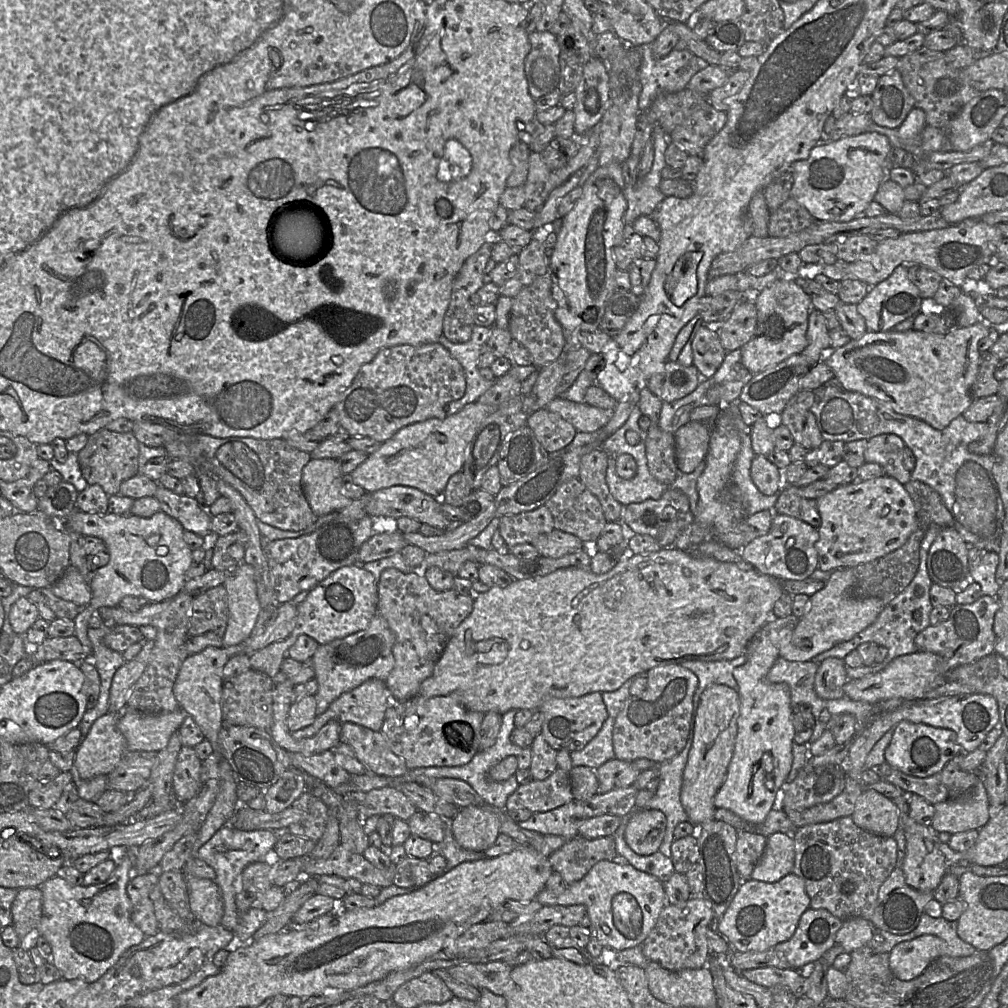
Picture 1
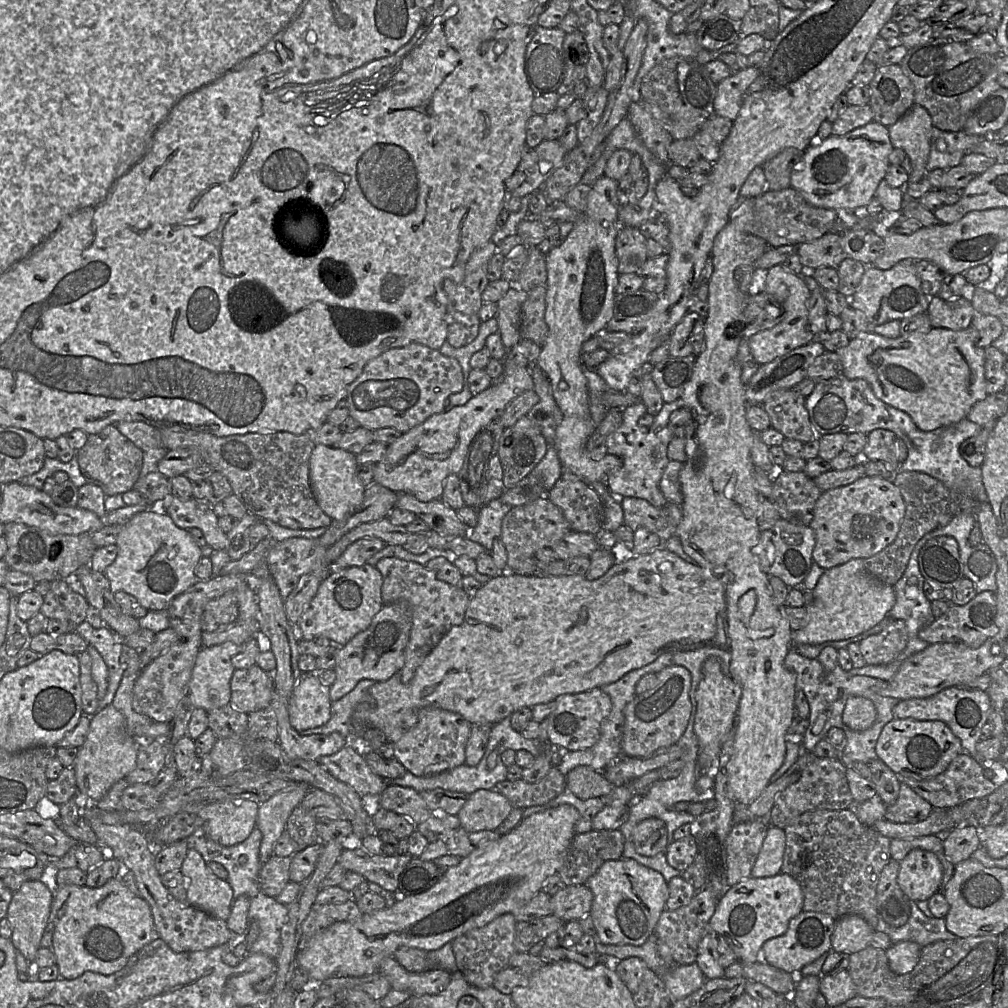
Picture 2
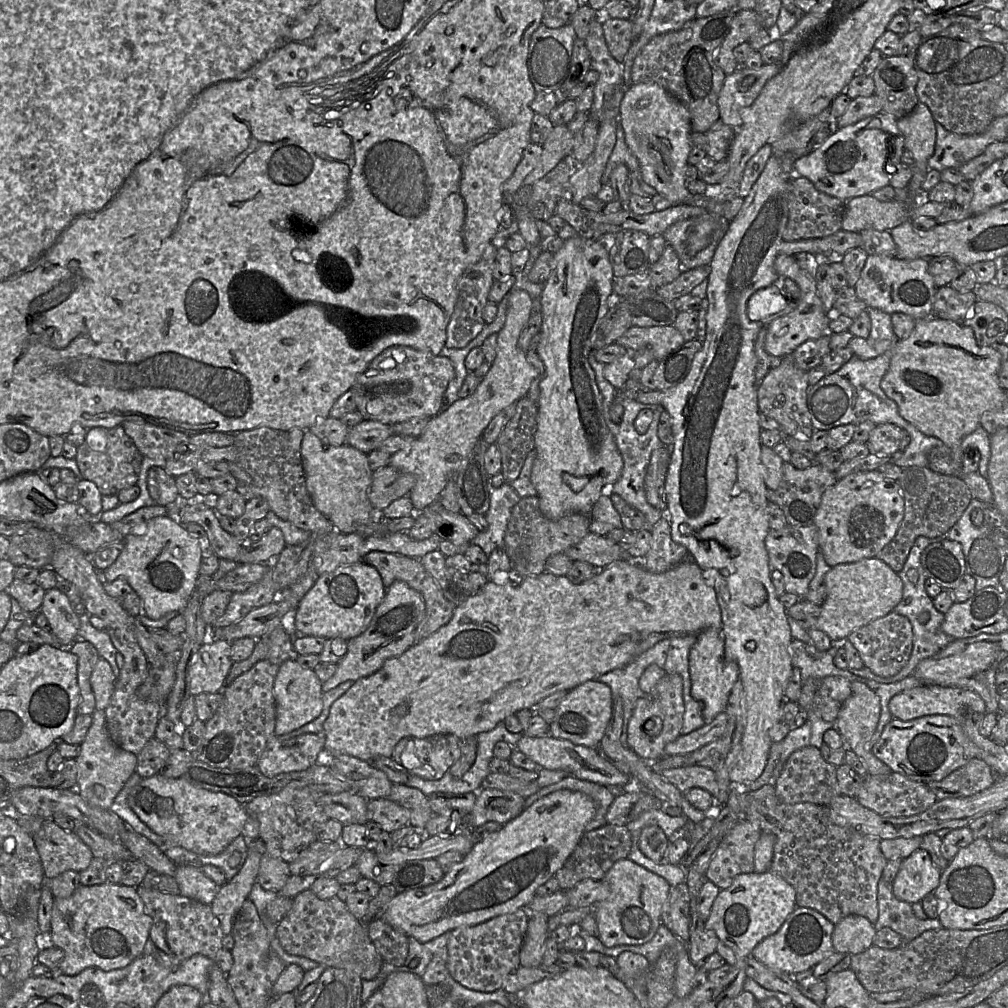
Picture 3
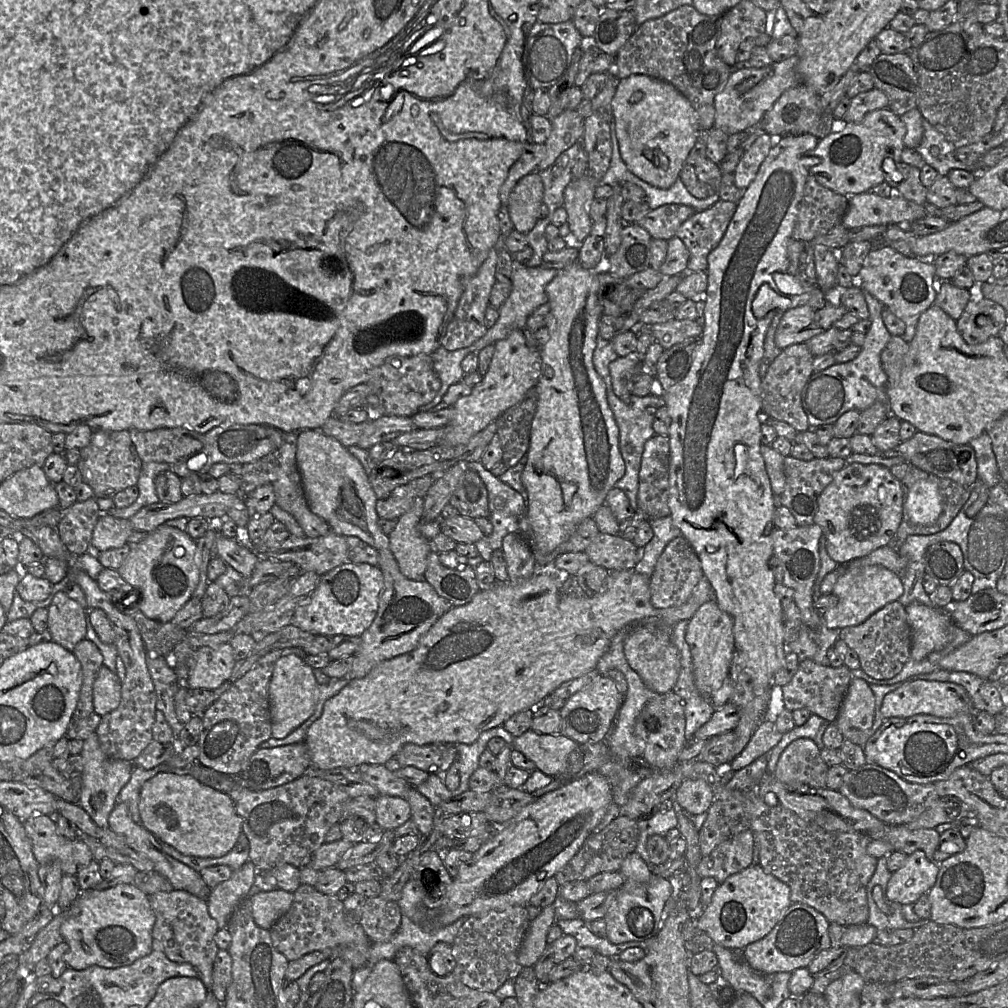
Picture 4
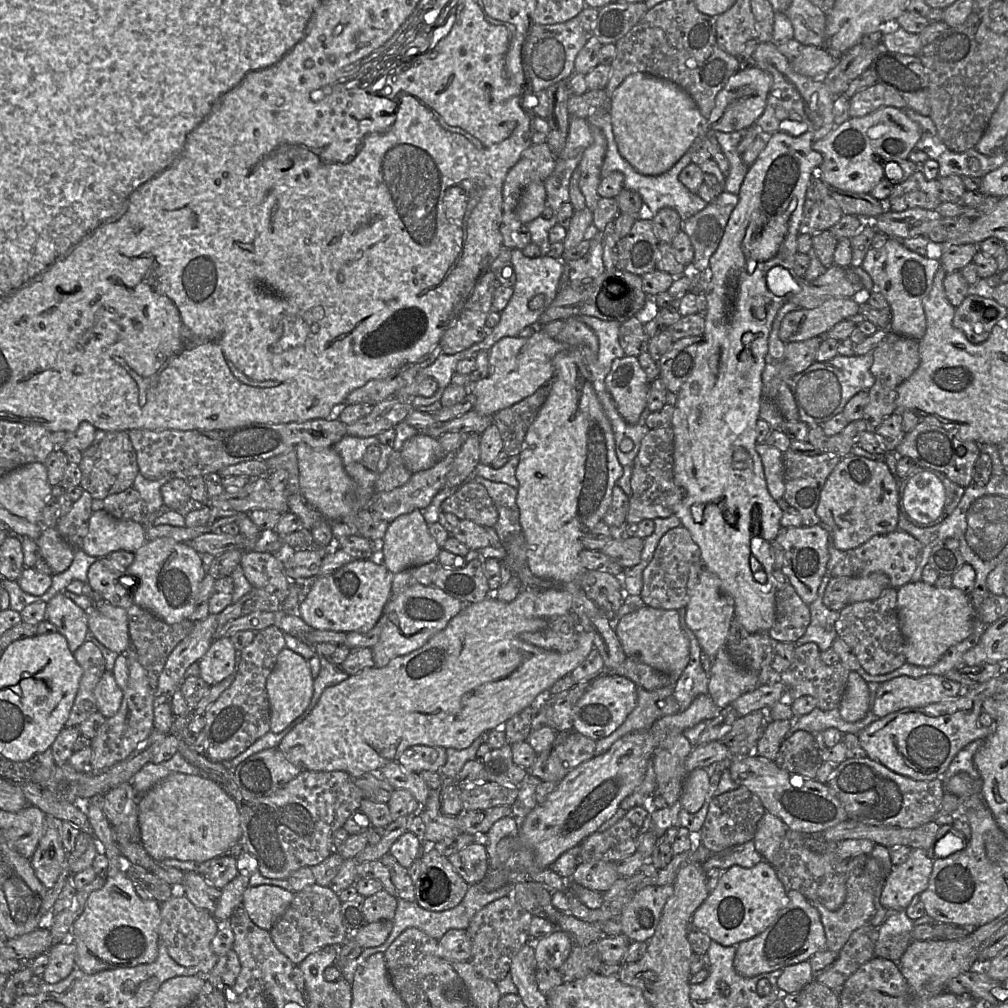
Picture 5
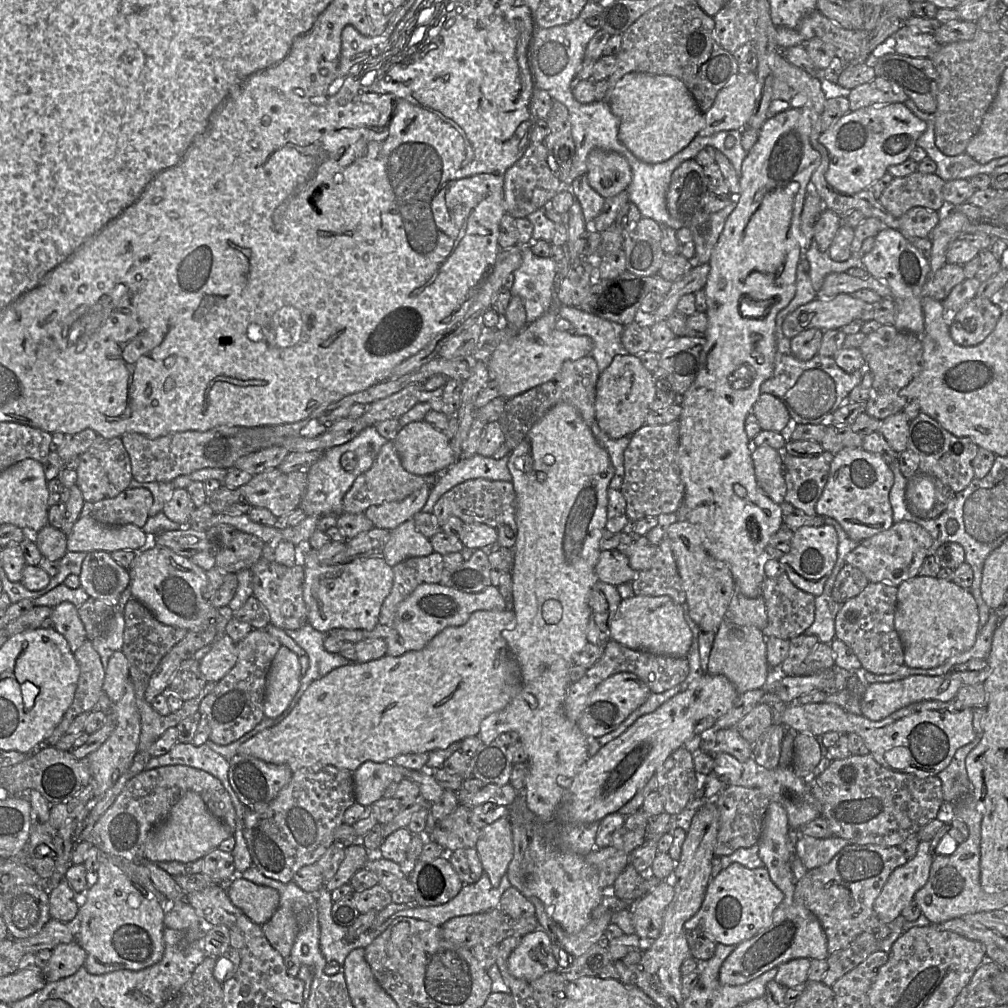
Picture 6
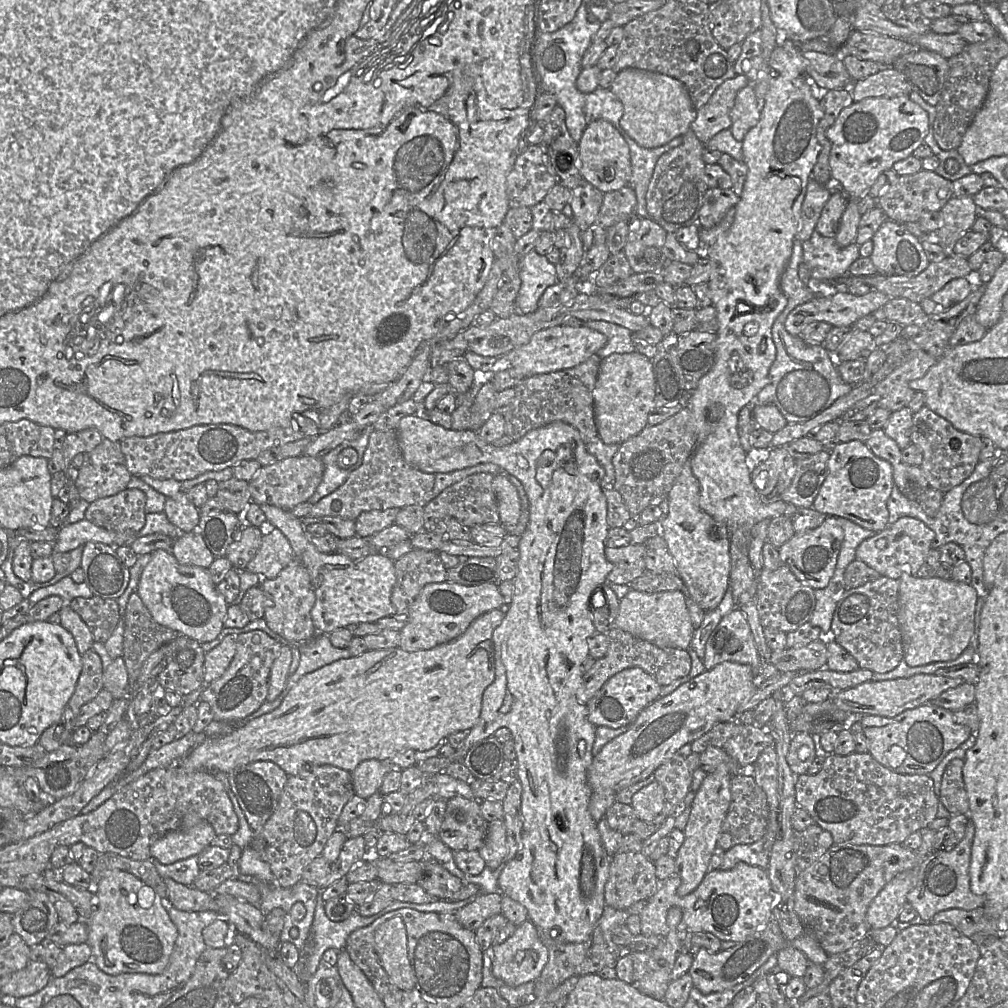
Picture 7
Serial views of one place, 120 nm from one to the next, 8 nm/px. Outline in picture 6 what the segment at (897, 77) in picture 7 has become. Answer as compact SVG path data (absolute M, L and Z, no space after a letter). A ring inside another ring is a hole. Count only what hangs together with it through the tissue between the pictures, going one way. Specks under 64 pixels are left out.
M875 77L870 82L850 90L848 99L850 111L856 111L870 106L904 103L908 96L888 80L882 77Z

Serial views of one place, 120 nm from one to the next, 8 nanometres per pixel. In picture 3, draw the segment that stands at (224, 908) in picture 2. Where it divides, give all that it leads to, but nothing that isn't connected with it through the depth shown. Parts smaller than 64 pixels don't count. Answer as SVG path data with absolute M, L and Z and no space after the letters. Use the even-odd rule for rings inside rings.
M179 865L175 874L182 896L210 905L219 886L206 876L201 868L191 865Z

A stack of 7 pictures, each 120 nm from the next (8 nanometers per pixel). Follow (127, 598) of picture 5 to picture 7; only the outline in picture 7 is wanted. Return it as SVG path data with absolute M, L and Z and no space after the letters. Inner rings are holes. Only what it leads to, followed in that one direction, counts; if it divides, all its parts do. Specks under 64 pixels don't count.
M100 542L83 546L80 568L92 594L104 599L118 599L129 583L129 569L116 553L116 547Z

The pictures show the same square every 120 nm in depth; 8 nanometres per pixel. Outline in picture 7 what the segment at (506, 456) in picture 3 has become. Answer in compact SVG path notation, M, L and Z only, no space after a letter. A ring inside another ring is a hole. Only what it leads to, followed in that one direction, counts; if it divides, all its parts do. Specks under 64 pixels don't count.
M593 354L573 368L524 378L514 387L515 396L503 415L505 435L518 441L533 429L554 421L562 421L575 427L585 444L598 436L594 419L593 390L600 361L600 357Z

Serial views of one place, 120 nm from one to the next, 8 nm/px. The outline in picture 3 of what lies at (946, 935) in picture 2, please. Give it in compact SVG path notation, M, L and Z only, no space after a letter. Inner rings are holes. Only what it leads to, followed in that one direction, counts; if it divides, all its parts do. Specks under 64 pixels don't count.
M880 879L877 890L878 919L873 924L876 930L883 927L899 933L905 942L909 942L927 930L938 930L942 924L938 918L921 920L913 912L912 904L897 899L892 884Z

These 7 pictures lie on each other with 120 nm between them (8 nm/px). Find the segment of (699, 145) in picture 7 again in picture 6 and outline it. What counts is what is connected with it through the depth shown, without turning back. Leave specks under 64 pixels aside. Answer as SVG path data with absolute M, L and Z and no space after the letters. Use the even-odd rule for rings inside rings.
M695 159L680 164L672 173L666 194L666 207L671 217L689 224L701 211L704 211L704 197L708 191L704 170Z

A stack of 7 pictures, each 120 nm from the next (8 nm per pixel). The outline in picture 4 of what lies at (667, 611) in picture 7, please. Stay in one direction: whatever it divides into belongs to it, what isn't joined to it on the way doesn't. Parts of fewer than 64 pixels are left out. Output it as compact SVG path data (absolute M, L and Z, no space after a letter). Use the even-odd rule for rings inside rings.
M637 627L624 640L624 654L631 668L650 690L665 693L675 686L681 664L679 651L670 640L670 632Z

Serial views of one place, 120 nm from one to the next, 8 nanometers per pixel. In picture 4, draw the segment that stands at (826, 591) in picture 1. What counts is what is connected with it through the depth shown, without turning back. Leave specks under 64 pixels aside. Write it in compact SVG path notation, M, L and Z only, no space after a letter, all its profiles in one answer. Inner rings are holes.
M862 558L854 559L843 567L833 587L835 605L823 614L826 625L831 629L859 625L888 603L898 600L903 590L898 574L881 565L867 565Z

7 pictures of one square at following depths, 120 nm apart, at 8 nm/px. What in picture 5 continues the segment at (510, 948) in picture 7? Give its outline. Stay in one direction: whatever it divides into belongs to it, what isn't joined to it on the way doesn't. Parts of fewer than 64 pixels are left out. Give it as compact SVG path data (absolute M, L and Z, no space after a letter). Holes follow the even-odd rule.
M556 928L553 933L534 941L537 969L559 969L569 957L574 944L571 937Z

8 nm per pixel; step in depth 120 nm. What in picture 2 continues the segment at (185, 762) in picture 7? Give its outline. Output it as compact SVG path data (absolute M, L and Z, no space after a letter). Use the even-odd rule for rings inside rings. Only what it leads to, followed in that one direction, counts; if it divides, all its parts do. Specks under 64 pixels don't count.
M659 547L649 553L634 555L626 548L627 555L624 561L616 562L601 577L588 580L581 575L547 576L518 575L511 572L492 577L486 584L481 585L474 597L470 598L462 624L452 627L440 640L437 646L427 655L422 664L416 669L413 678L403 684L399 673L382 682L375 682L367 691L367 696L355 713L355 722L360 727L377 728L384 733L392 745L401 736L413 727L418 720L418 712L424 707L437 707L461 715L471 724L496 724L504 718L511 716L517 710L538 704L554 701L563 694L577 694L593 688L618 681L628 672L641 668L653 662L665 653L691 651L704 647L729 649L730 640L727 630L727 603L725 590L731 581L731 574L722 576L711 574L710 569L705 569L696 563L688 563L675 553L664 547Z

